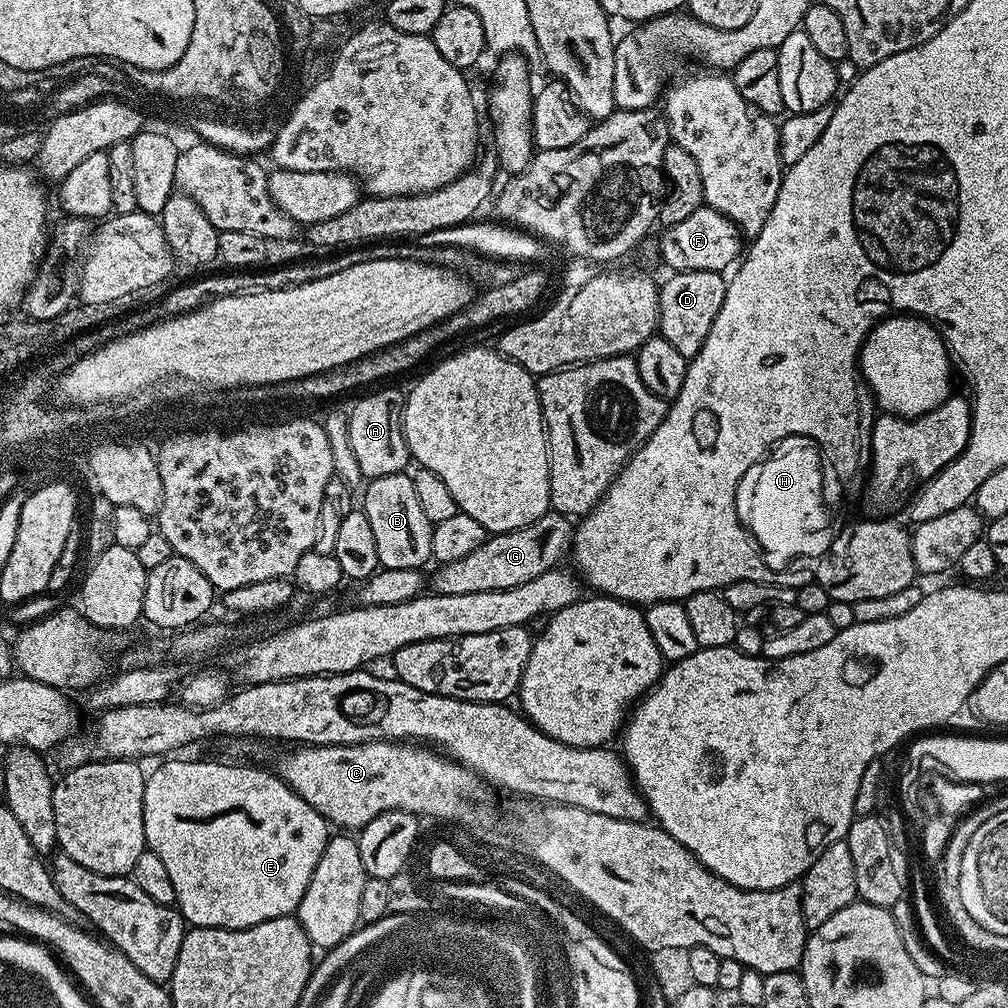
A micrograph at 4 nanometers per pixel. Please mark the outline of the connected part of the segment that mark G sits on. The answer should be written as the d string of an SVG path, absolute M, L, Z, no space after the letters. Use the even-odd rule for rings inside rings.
M549 510L524 528L489 535L482 546L466 554L466 558L439 565L435 569L437 572L430 576L431 591L438 594L482 594L486 590L510 590L510 586L522 586L522 582L530 582L530 578L538 578L557 567L563 561L560 559L569 555L573 531L574 524L569 517Z

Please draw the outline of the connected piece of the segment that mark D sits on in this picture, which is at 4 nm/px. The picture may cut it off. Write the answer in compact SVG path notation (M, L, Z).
M710 270L672 272L669 277L665 284L659 285L658 332L666 338L666 342L670 342L670 346L678 349L678 354L691 358L702 350L702 342L706 342L706 334L710 334L710 326L714 326L714 318L718 318L718 310L722 310L728 280L721 273Z

